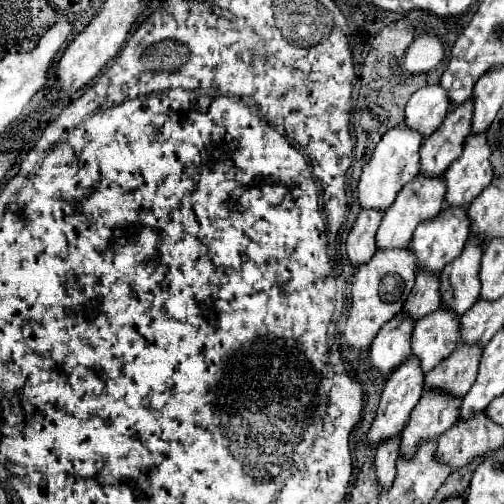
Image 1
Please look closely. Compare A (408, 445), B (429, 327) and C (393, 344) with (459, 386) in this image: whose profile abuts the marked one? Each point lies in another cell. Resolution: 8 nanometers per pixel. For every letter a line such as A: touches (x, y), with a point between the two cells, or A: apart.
A: touches (442, 392)
B: touches (445, 358)
C: apart

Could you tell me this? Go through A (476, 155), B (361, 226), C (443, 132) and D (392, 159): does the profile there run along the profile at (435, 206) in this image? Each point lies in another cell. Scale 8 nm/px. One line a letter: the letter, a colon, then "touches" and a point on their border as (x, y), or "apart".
A: touches (445, 191)
B: touches (377, 230)
C: touches (430, 176)
D: touches (400, 191)

